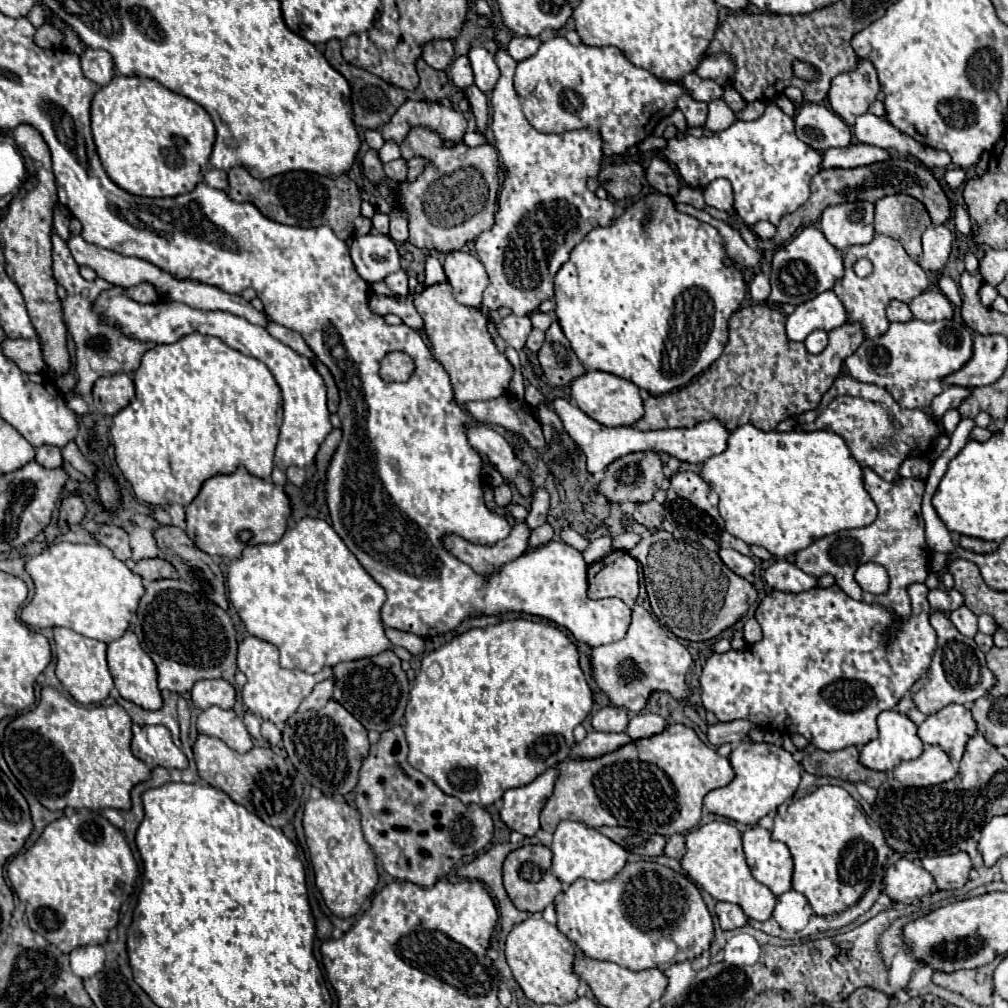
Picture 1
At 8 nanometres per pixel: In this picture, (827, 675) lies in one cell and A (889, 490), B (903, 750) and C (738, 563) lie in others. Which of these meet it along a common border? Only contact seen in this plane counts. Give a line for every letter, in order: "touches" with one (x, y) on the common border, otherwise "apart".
A: touches (862, 601)
B: touches (877, 726)
C: apart

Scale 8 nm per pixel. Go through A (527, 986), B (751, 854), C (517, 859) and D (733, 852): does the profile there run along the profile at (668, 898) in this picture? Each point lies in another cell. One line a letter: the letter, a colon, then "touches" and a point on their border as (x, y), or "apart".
A: touches (566, 936)
B: apart
C: touches (557, 895)
D: touches (692, 880)

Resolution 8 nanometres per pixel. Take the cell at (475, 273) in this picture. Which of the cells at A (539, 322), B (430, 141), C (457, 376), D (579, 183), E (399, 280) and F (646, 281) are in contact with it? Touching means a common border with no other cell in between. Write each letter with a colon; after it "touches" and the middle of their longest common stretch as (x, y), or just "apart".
A: apart
B: touches (454, 250)
C: touches (459, 301)
D: touches (487, 276)
E: apart
F: apart

